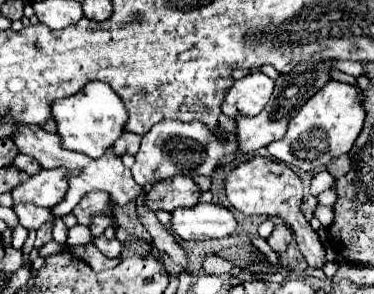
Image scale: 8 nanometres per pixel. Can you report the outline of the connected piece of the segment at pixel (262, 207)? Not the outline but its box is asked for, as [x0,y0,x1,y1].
[226,157,324,269]

